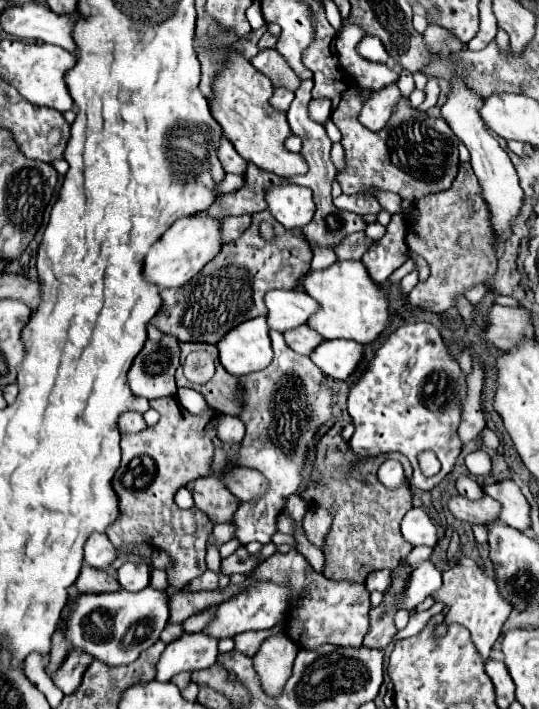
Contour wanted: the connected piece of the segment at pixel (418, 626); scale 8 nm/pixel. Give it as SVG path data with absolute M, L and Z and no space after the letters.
M435 602L434 605L427 611L416 612L410 617L409 624L403 630L396 633L394 639L404 639L417 635L427 625L429 619L438 613L441 613L444 608L443 603Z

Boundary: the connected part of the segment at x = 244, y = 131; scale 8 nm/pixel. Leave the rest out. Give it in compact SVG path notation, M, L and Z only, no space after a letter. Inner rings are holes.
M233 51L229 57L229 65L217 75L213 89L215 99L211 101L211 113L221 125L223 135L227 135L227 139L245 161L251 161L265 171L273 171L283 179L305 175L307 161L303 159L303 155L291 153L285 147L285 141L291 137L287 113L271 107L269 99L273 97L273 85L265 75L261 75L251 67L247 59L241 59L241 55Z

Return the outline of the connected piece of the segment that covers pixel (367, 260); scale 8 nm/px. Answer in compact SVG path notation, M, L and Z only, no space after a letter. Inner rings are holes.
M399 213L391 217L385 237L375 241L367 249L361 261L367 267L371 279L379 285L385 283L387 277L407 261L405 257L405 219Z

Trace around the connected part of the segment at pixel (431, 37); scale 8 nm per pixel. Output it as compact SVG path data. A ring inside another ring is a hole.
M429 25L427 31L423 33L425 43L432 54L442 54L445 52L459 52L465 45L455 37L451 37L449 32L441 27Z

